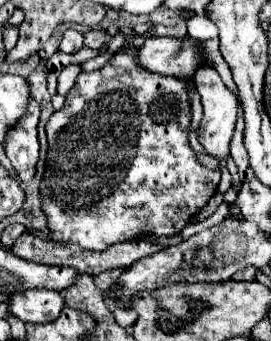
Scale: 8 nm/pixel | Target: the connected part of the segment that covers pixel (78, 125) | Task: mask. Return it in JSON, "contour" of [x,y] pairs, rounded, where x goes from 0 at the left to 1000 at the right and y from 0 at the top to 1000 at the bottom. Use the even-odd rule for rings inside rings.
{"contour":[[[443,147],[428,164],[399,176],[399,188],[347,211],[303,211],[280,229],[280,246],[244,282],[244,311],[221,328],[199,328],[170,364],[177,393],[177,452],[170,452],[170,504],[148,534],[148,581],[155,581],[155,616],[177,645],[185,698],[214,710],[266,710],[303,721],[332,739],[376,739],[413,716],[472,710],[531,692],[649,692],[664,686],[686,657],[716,645],[716,633],[738,622],[738,610],[760,604],[760,592],[797,569],[812,504],[782,504],[753,493],[701,434],[694,416],[694,370],[701,370],[701,299],[694,299],[694,246],[664,229],[613,229],[613,223],[568,223],[561,211],[509,205],[502,188],[502,147]]]}

